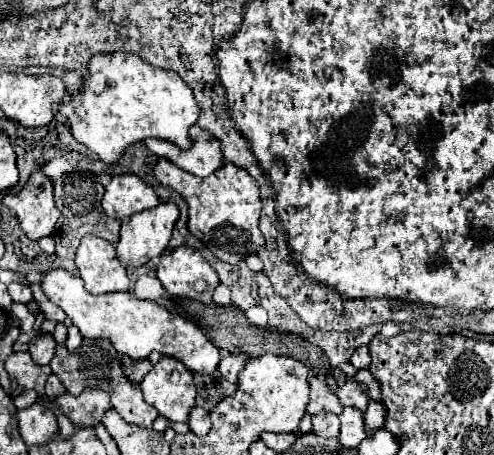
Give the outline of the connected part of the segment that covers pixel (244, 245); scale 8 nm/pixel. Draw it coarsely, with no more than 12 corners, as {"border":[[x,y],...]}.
{"border":[[161,158],[155,178],[189,204],[189,232],[223,262],[265,246],[247,170],[197,178]]}

